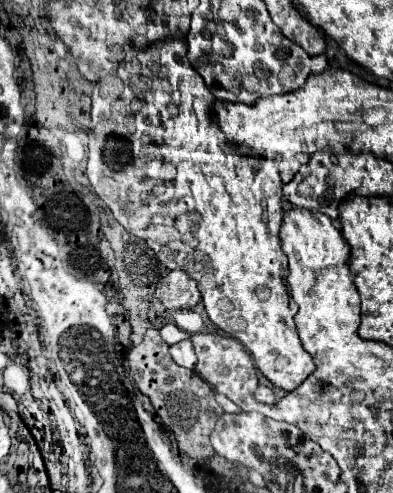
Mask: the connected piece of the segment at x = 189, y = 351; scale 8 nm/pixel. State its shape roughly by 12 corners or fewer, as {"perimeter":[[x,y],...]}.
{"perimeter":[[190,340],[170,346],[170,356],[182,368],[194,370],[196,354]]}

